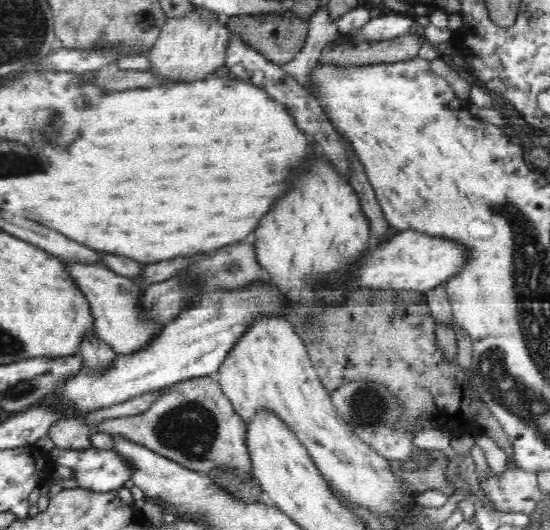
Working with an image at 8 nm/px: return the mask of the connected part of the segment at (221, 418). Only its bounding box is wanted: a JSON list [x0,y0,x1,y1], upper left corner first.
[47,376,258,484]

